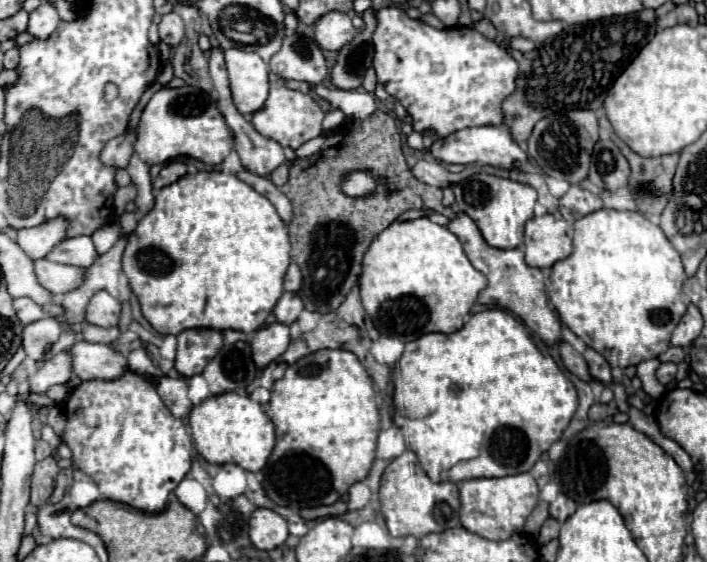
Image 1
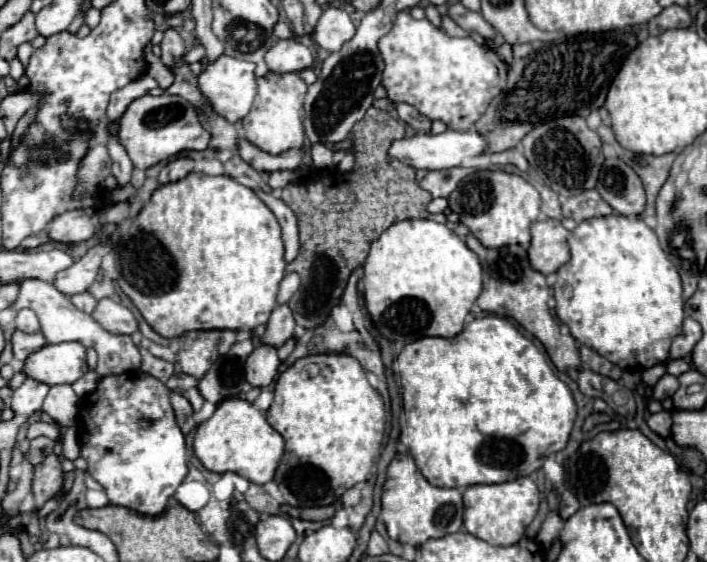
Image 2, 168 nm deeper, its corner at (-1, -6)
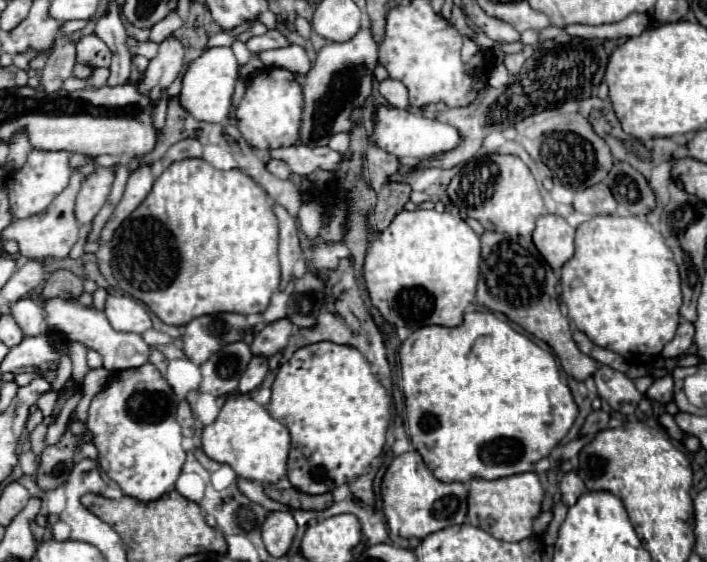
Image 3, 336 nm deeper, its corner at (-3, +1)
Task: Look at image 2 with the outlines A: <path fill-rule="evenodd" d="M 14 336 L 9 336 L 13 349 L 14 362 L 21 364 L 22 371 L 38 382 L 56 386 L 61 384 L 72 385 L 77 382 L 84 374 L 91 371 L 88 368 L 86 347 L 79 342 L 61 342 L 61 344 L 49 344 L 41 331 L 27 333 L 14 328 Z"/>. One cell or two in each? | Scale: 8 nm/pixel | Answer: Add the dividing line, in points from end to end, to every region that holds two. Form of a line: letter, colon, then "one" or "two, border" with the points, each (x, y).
A: two, border (48, 344), (33, 351), (21, 364)

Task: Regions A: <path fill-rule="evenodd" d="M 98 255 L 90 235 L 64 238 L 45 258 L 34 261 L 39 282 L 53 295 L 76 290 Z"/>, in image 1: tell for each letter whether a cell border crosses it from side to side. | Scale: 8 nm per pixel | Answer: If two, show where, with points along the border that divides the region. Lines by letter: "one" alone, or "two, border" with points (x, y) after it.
A: two, border (44, 258), (59, 263), (78, 265), (87, 269)

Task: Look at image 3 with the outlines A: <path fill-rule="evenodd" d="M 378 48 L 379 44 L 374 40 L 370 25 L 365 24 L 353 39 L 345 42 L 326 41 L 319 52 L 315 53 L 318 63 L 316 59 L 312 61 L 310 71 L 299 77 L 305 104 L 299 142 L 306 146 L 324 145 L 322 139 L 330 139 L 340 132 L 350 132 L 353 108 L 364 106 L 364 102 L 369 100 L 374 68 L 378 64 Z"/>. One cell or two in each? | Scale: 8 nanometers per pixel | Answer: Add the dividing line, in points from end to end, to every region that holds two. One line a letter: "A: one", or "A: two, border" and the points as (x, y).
A: one

